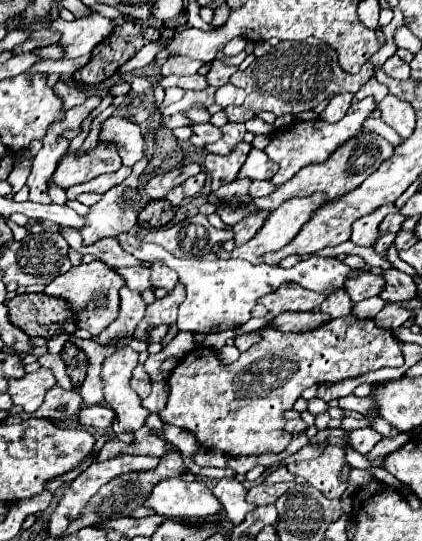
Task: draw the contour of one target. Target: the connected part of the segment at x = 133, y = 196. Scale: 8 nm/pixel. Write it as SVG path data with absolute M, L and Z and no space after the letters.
M150 131L150 133L146 133L146 137L144 137L144 145L146 145L146 155L144 155L144 159L140 159L134 167L132 167L132 175L128 177L128 179L124 179L122 183L118 183L116 187L112 187L110 191L106 191L104 195L102 195L102 199L96 203L96 205L92 205L90 207L90 211L88 211L88 215L86 215L86 219L88 219L88 227L84 227L84 229L80 229L80 233L82 233L82 239L84 239L84 245L90 245L90 243L94 243L94 241L98 241L98 239L102 239L102 237L114 237L114 235L118 235L118 233L128 233L134 225L136 225L136 221L138 221L138 213L140 213L140 209L142 209L142 205L138 205L140 203L140 195L138 195L138 177L140 177L140 173L144 171L144 167L148 165L148 161L152 159L152 153L154 153L154 131Z

